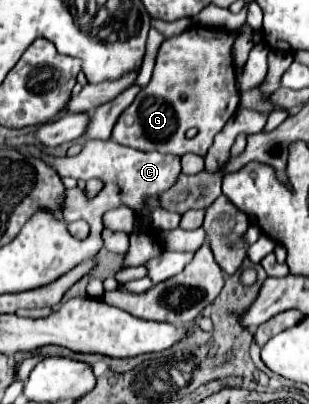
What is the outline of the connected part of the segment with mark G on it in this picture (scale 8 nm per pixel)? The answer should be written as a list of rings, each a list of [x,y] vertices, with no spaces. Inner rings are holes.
[[[204,25],[190,27],[182,35],[166,39],[156,55],[156,65],[150,83],[136,95],[134,103],[118,117],[112,139],[120,145],[138,149],[172,153],[206,155],[214,135],[238,111],[240,91],[236,89],[232,45],[236,31],[210,29]],[[196,127],[198,133],[188,139],[186,131]]]

